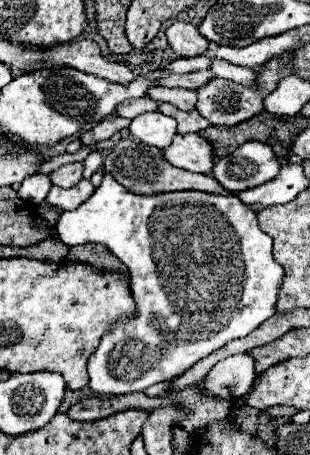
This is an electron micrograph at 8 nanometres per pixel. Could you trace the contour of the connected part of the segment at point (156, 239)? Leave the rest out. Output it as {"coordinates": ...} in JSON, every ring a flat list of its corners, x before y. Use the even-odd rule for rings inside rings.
{"coordinates":[[105,174,103,182,95,190,95,194,87,202,83,202,77,210,63,212,61,214,61,210,41,208,39,206,33,224,37,228,45,228,45,230,57,228,59,238,67,246,75,246,75,244,103,244,103,246,109,246,109,250,113,250,113,254,129,270,129,278,131,278,129,280,129,286,131,286,131,294,133,294,133,300,135,300,135,312,129,318,117,320,111,326,109,334,105,334,105,338,101,338,101,344,97,346,95,354,91,354,91,358,89,358,89,378,91,378,89,380,89,386,91,386,91,390,95,394,129,394,129,392,145,390,145,388,149,388,149,386,153,386,157,382,173,380,173,378,181,376,185,370,189,370,193,364,197,364,201,358,209,356,211,352,215,352,217,348,221,348,223,344,227,344,229,340,243,338,243,336,251,334,257,326,261,326,265,320,269,320,275,314,277,290,279,290,279,282,283,280,283,272,279,270,279,264,273,260,271,238,259,228,257,214,249,206,245,206,237,196,213,196,213,194,205,194,205,192,167,192,167,194,155,194,155,196,137,196,137,194,125,190,115,178,111,178,109,174],[163,312,169,312,169,332,165,328,163,318,159,318,159,316,163,316]]}

